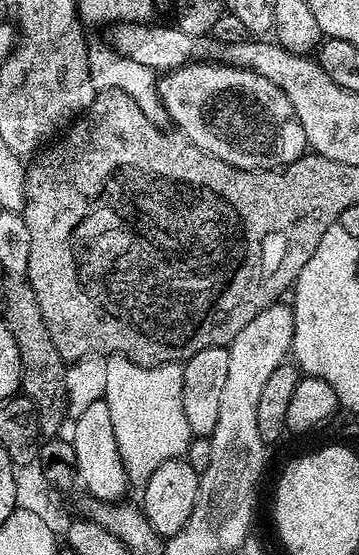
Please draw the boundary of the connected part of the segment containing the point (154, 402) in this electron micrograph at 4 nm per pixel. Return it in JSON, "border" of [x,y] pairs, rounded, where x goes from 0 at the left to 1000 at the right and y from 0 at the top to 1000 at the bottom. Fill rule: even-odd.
{"border":[[[306,638],[292,643],[301,659],[301,695],[292,723],[301,746],[312,746],[312,775],[323,775],[323,800],[345,832],[351,863],[365,874],[393,876],[435,854],[446,840],[471,829],[501,829],[529,807],[532,784],[524,753],[513,753],[513,674],[507,656],[448,656],[404,663],[368,652],[354,641]]]}

